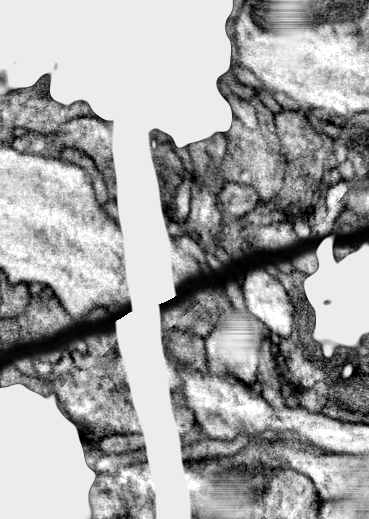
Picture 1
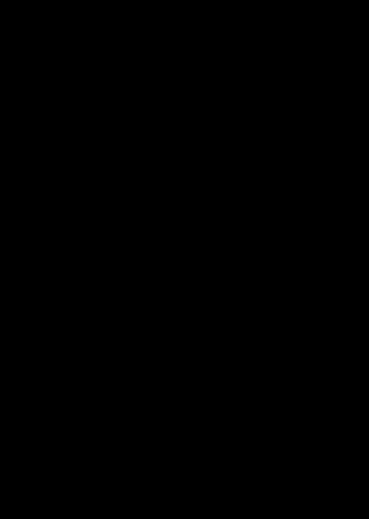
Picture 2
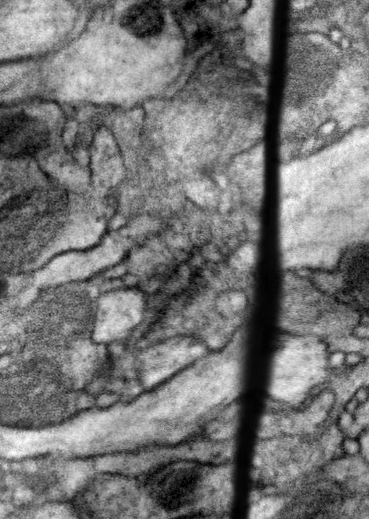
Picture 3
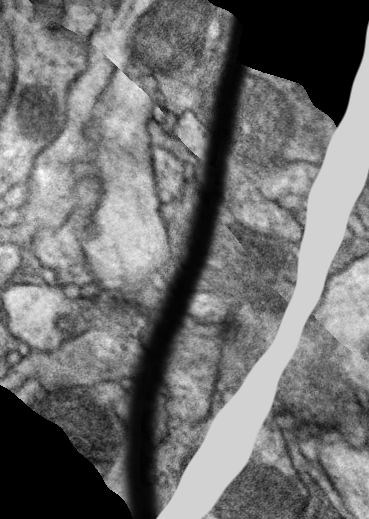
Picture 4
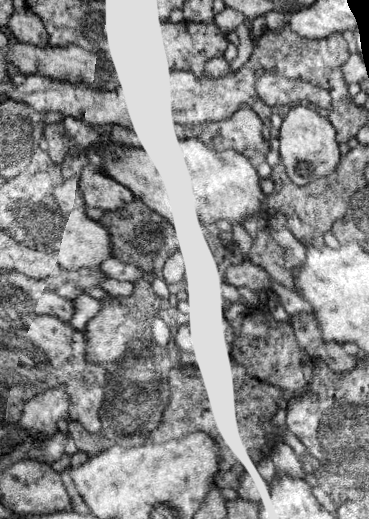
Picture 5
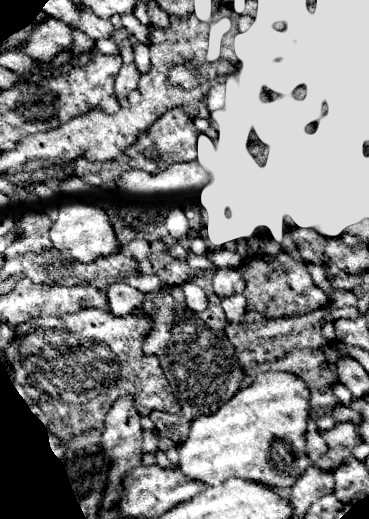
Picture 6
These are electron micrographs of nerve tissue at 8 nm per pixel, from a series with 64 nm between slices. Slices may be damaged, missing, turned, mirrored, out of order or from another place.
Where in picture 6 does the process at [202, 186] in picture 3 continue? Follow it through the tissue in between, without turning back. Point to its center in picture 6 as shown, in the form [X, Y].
[226, 283]

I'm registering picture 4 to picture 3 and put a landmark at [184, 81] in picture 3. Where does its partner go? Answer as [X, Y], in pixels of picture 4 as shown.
[344, 367]

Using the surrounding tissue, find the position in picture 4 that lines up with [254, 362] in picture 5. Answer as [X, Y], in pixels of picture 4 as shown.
[209, 356]

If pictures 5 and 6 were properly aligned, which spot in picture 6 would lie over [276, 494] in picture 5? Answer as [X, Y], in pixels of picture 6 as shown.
[358, 411]

